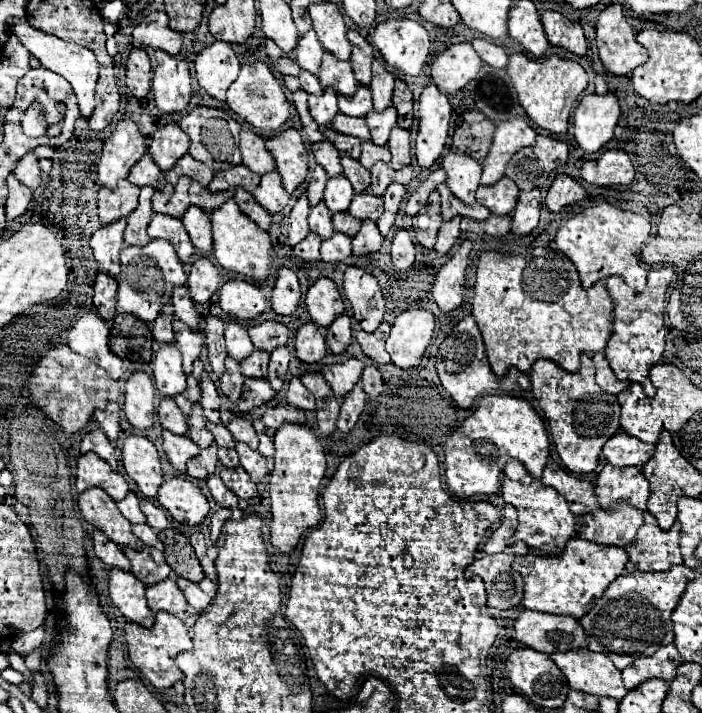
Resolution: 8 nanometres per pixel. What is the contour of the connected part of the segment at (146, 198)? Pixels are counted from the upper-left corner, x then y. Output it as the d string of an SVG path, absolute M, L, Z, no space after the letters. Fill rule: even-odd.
M149 185L141 187L139 205L127 217L127 229L125 229L125 235L123 235L127 245L145 245L149 241L147 225L149 225L151 215L153 215L153 207L151 207L153 193L155 193L153 187L149 187Z

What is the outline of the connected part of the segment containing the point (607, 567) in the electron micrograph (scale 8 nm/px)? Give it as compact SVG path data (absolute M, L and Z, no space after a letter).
M571 537L559 555L547 555L541 549L531 549L527 555L517 555L513 569L523 575L523 605L527 609L579 619L603 595L607 585L625 571L627 559L629 557L623 547L599 545L583 537Z

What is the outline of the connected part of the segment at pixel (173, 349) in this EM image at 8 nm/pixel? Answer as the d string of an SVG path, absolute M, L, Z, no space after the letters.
M159 343L153 355L155 385L161 395L175 397L187 387L185 373L181 369L181 353L175 343Z

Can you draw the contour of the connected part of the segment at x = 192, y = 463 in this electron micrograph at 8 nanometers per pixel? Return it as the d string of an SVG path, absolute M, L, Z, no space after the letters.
M213 443L207 449L201 449L201 453L197 457L191 457L187 461L187 475L195 477L195 479L205 479L211 473L215 473L217 469L217 445Z

